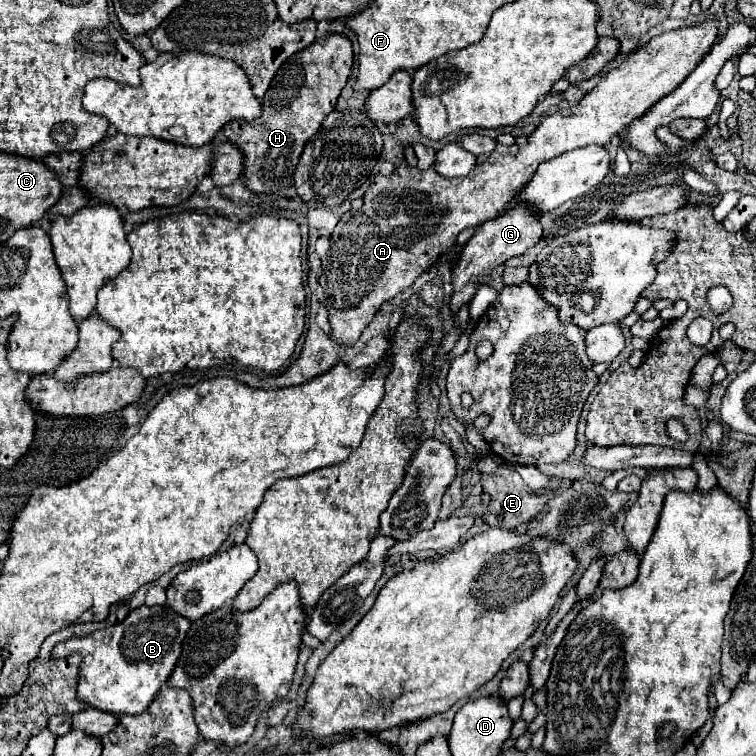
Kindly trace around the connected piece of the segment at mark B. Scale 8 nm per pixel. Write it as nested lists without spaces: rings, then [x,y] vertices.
[[[139,606],[115,626],[97,630],[89,636],[65,640],[67,648],[75,648],[83,660],[79,664],[77,696],[89,706],[109,714],[141,714],[155,698],[157,690],[169,680],[181,646],[189,630],[189,620],[163,606]]]

